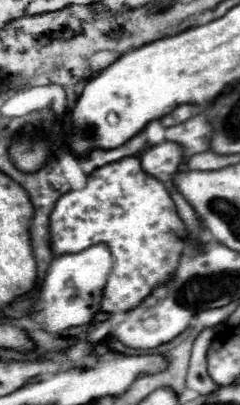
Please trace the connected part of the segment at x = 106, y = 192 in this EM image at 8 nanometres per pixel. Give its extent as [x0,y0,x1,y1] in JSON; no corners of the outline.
[50,159,188,313]

